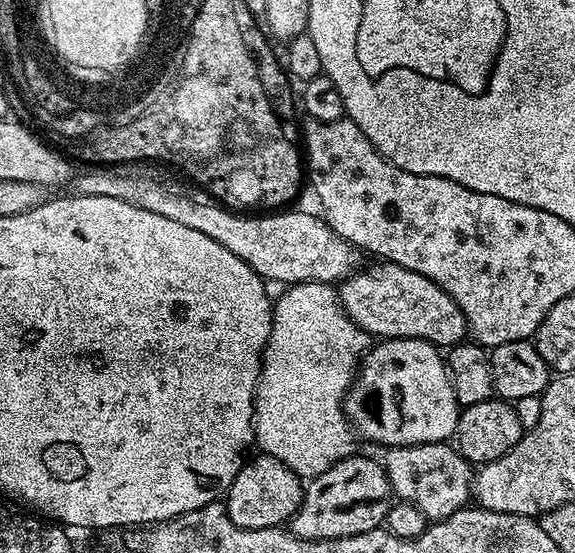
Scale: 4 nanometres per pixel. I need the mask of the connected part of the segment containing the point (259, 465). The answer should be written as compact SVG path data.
M265 454L255 457L255 460L250 458L243 463L236 478L230 483L224 497L226 512L232 522L241 528L277 528L293 518L302 504L304 480L276 458Z

